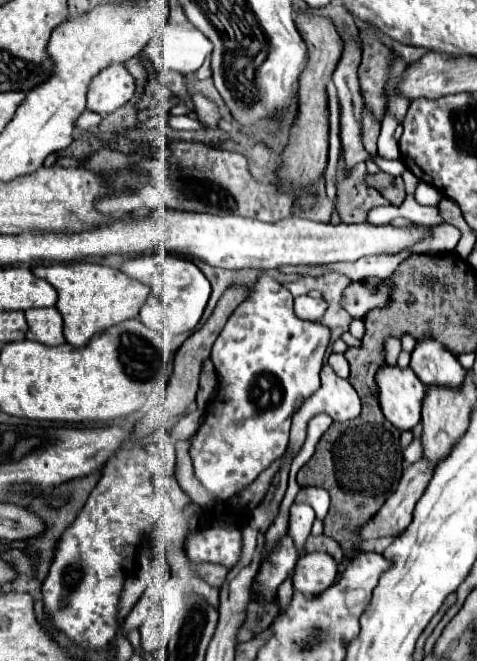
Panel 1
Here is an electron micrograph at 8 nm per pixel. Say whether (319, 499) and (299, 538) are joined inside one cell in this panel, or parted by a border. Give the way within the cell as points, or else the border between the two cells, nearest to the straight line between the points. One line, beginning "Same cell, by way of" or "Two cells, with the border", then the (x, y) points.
Two cells, with the border (295, 503), (308, 503), (314, 509), (315, 518)

